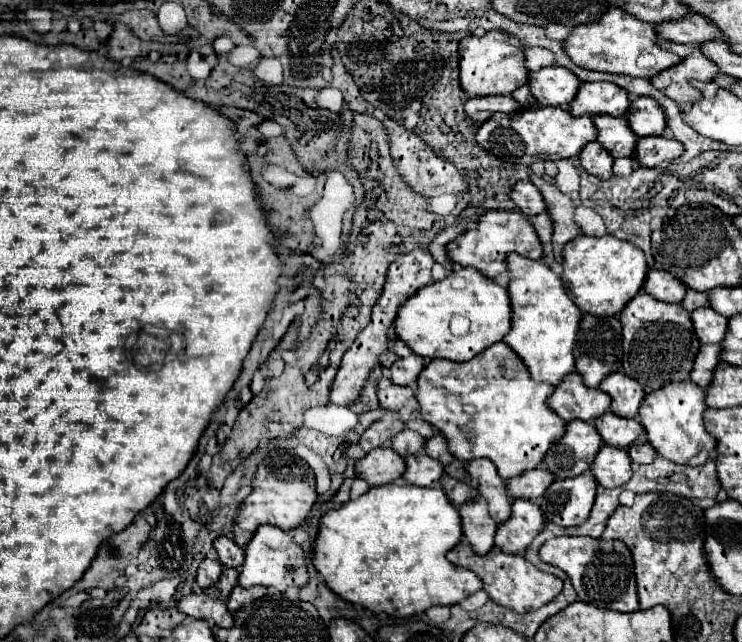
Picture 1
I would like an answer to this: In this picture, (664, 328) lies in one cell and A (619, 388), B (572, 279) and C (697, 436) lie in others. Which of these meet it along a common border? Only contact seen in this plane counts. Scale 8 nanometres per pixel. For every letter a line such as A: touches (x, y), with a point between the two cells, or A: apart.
A: touches (634, 380)
B: touches (627, 302)
C: touches (667, 384)

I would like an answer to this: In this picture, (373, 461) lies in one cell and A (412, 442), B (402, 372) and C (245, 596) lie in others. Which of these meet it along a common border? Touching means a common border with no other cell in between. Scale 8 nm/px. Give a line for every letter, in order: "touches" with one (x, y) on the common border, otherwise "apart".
A: touches (396, 452)
B: apart
C: apart

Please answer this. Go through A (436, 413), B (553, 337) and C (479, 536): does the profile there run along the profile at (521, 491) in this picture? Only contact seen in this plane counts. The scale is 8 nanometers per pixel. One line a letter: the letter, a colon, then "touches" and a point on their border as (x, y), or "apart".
A: touches (522, 473)
B: apart
C: apart

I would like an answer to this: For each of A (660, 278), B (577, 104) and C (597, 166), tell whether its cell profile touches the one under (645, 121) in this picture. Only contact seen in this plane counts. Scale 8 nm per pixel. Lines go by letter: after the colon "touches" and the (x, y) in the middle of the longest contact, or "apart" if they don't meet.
A: apart
B: touches (628, 107)
C: apart

